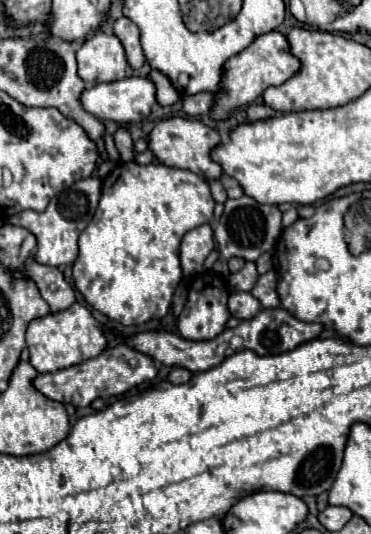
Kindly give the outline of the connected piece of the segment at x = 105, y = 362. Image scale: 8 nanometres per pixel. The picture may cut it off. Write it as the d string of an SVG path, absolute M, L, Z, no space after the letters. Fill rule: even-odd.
M119 343L115 347L105 349L101 355L97 355L93 359L87 359L87 361L83 361L79 365L73 365L73 367L67 367L67 369L59 369L55 373L37 375L33 379L33 387L39 393L43 393L47 399L51 399L51 401L71 403L75 407L87 407L97 397L123 395L131 387L135 387L139 383L145 383L145 381L151 381L155 375L157 375L157 367L155 367L155 363L153 363L153 359L149 355L139 353L137 349L133 349L133 347L125 345L125 343ZM131 357L139 359L139 367L137 369L129 367L129 359Z

